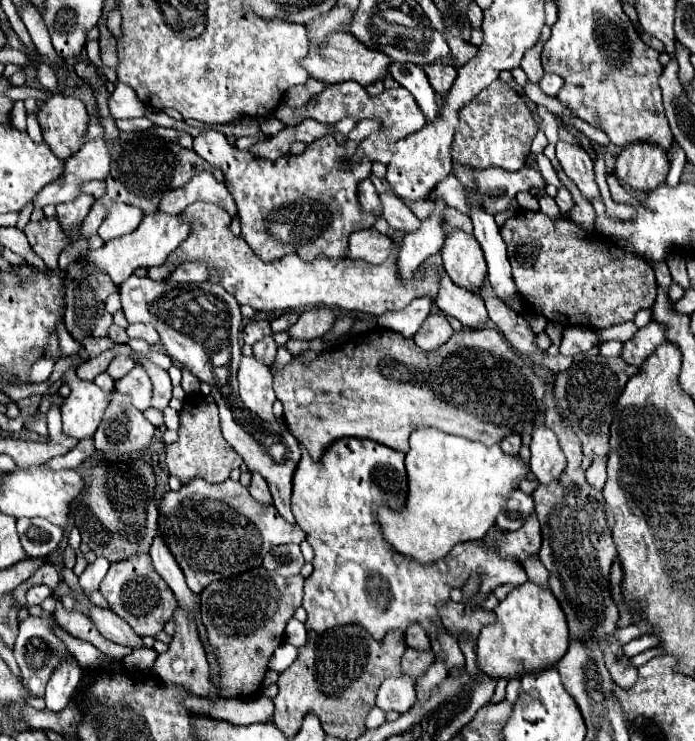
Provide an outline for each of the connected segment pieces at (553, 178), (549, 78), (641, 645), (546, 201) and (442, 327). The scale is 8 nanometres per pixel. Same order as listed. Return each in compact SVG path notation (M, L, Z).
M539 153L536 156L536 164L546 183L553 184L557 189L562 187L562 183L559 180L551 162L543 153Z
M545 73L543 75L543 79L541 79L541 83L539 83L539 87L547 93L547 95L557 95L557 91L563 87L563 79L559 77L559 75L555 75L555 73Z
M643 635L640 638L631 640L626 644L623 649L625 655L629 658L653 647L656 647L659 644L659 640L654 635Z
M541 195L539 197L539 205L541 205L541 213L545 213L551 219L567 219L567 215L563 215L557 207L557 203L553 201L553 197L549 195Z
M429 315L429 319L425 319L425 323L417 331L417 335L413 335L413 341L419 349L433 351L439 345L443 345L451 337L451 333L453 333L453 329L451 329L449 321L445 319L445 315Z

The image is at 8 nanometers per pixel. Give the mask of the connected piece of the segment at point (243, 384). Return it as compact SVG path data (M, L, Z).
M243 357L239 365L239 397L249 411L265 421L273 421L273 375L269 367L253 357Z

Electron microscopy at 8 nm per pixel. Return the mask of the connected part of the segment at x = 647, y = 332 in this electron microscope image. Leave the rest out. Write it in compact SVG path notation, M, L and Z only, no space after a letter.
M651 321L649 325L641 327L629 341L623 343L623 351L621 357L635 367L641 367L645 363L645 359L653 353L653 349L657 345L661 345L665 341L665 331L659 323Z

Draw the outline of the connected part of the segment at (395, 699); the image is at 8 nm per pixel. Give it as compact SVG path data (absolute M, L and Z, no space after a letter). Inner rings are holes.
M409 675L389 677L378 689L376 706L383 711L405 713L411 709L413 703L415 703L415 689L413 689L413 679Z

